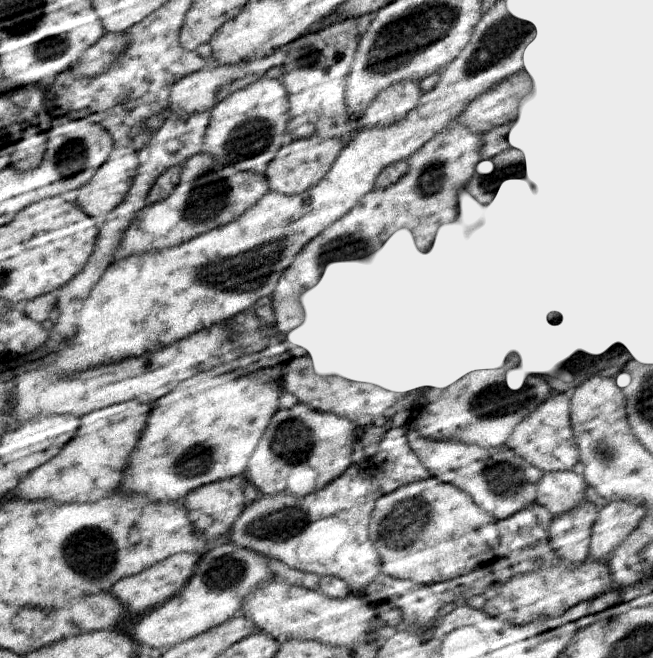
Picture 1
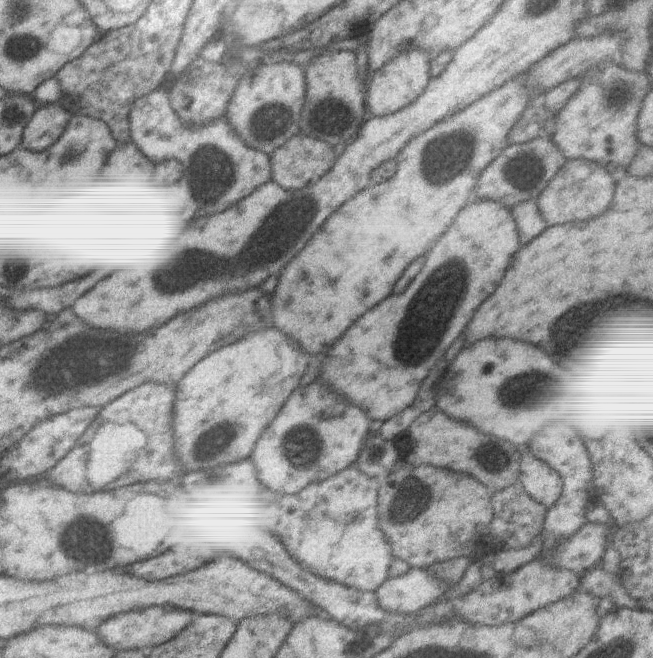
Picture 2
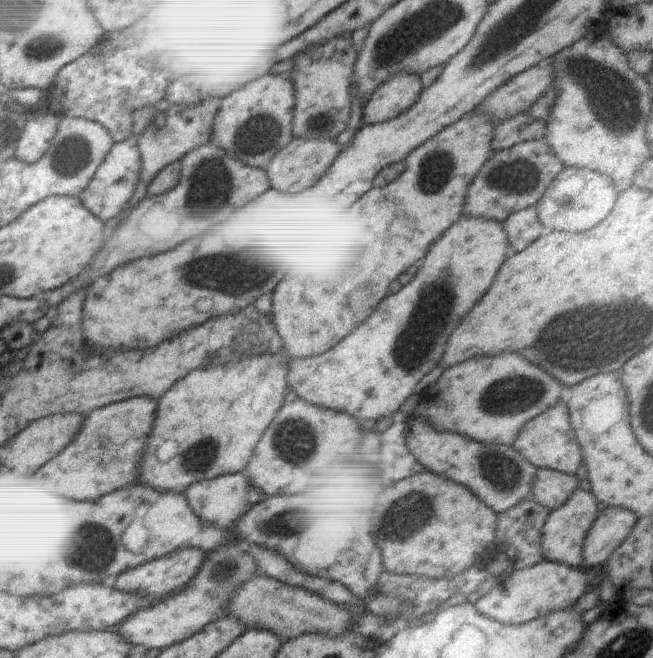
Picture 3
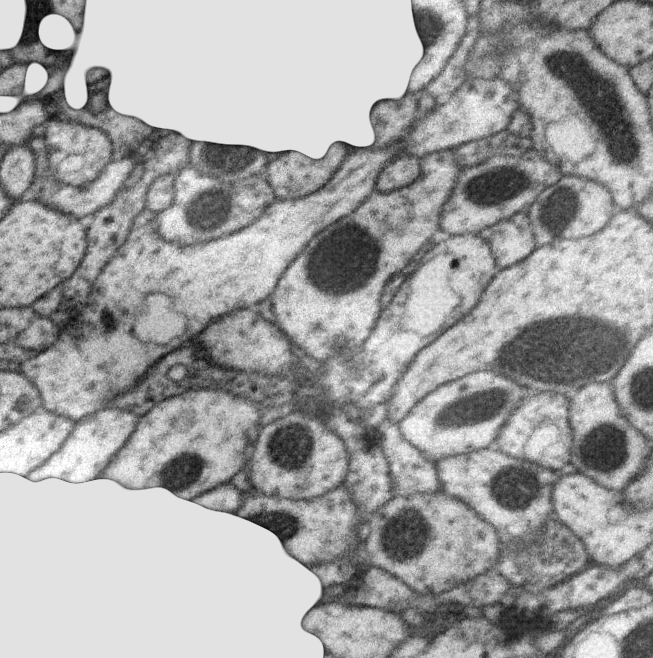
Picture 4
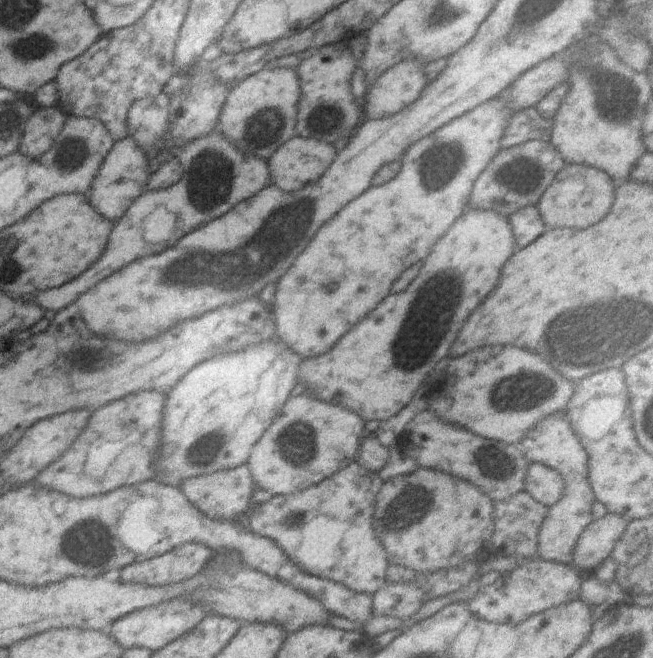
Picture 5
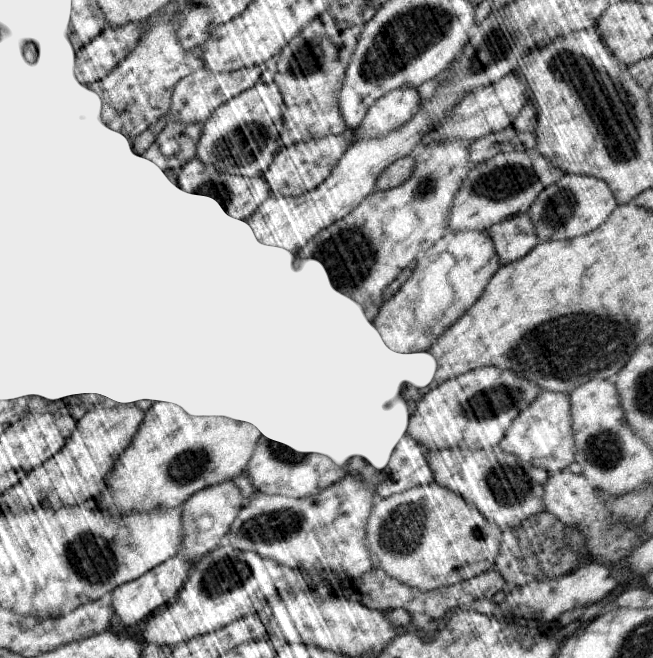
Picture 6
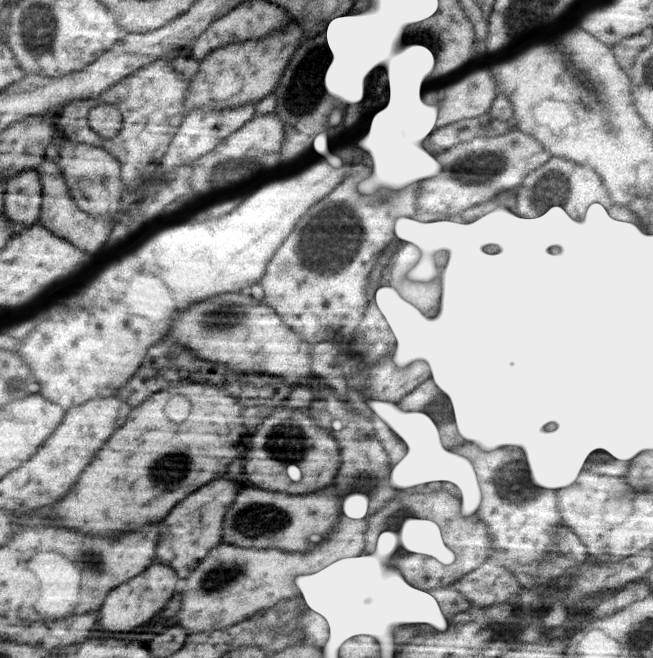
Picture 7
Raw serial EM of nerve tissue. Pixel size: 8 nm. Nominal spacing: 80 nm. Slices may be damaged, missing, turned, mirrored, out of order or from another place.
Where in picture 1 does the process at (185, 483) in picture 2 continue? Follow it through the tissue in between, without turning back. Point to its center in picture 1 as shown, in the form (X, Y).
(213, 509)

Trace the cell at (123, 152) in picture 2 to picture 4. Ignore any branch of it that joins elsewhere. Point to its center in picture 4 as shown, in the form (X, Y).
(77, 202)

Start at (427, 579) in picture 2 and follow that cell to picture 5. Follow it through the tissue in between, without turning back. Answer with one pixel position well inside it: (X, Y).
(397, 601)

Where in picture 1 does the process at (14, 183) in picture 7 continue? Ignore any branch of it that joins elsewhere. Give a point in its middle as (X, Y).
(29, 152)

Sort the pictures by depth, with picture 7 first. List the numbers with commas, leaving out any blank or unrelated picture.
7, 4, 6, 1, 3, 5, 2

